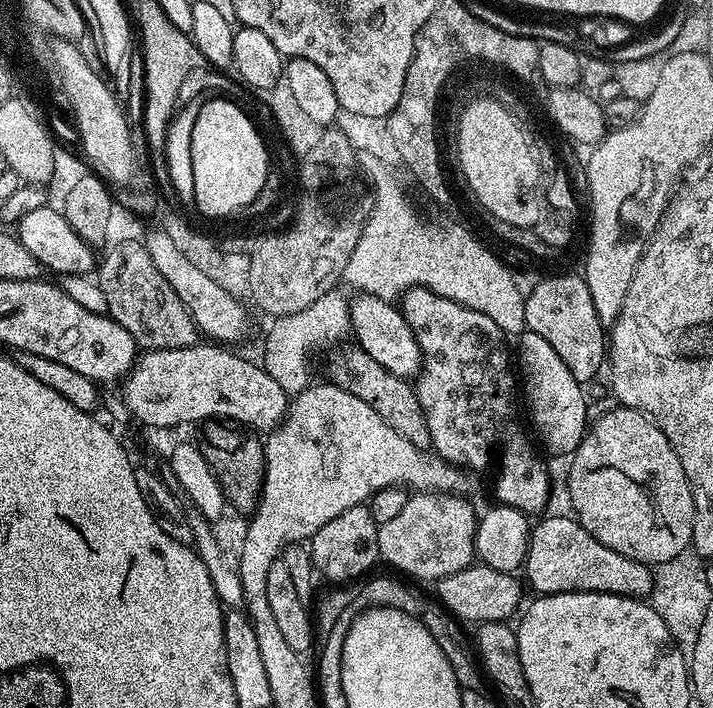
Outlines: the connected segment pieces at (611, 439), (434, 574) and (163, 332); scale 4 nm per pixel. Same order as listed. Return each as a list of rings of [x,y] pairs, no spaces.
[[[623,406],[615,407],[605,416],[597,420],[595,417],[591,421],[578,450],[570,457],[568,500],[572,503],[571,511],[580,525],[590,530],[598,542],[602,542],[602,546],[618,550],[618,554],[631,560],[659,566],[689,551],[696,517],[692,487],[686,478],[686,470],[682,470],[678,454],[674,454],[674,446],[670,446],[660,427],[643,412]]]
[[[417,491],[409,495],[406,506],[397,516],[378,527],[380,560],[397,573],[416,580],[435,582],[469,567],[476,554],[478,512],[460,494]]]
[[[120,240],[109,250],[104,256],[104,261],[99,261],[98,272],[100,268],[100,292],[104,295],[103,307],[106,309],[107,315],[118,322],[118,326],[122,326],[122,330],[126,330],[126,334],[130,334],[130,338],[134,338],[137,346],[144,350],[157,348],[158,350],[166,350],[167,348],[189,348],[190,345],[197,343],[198,329],[192,316],[189,314],[186,306],[183,305],[170,288],[170,283],[162,278],[162,274],[158,272],[154,261],[150,258],[150,254],[144,248],[143,243],[137,240]]]

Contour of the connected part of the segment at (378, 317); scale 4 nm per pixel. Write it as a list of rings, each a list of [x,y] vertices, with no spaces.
[[[357,293],[354,298],[349,301],[349,316],[352,322],[350,330],[356,338],[357,347],[397,377],[413,379],[420,370],[421,350],[403,311],[391,301],[376,295]]]

